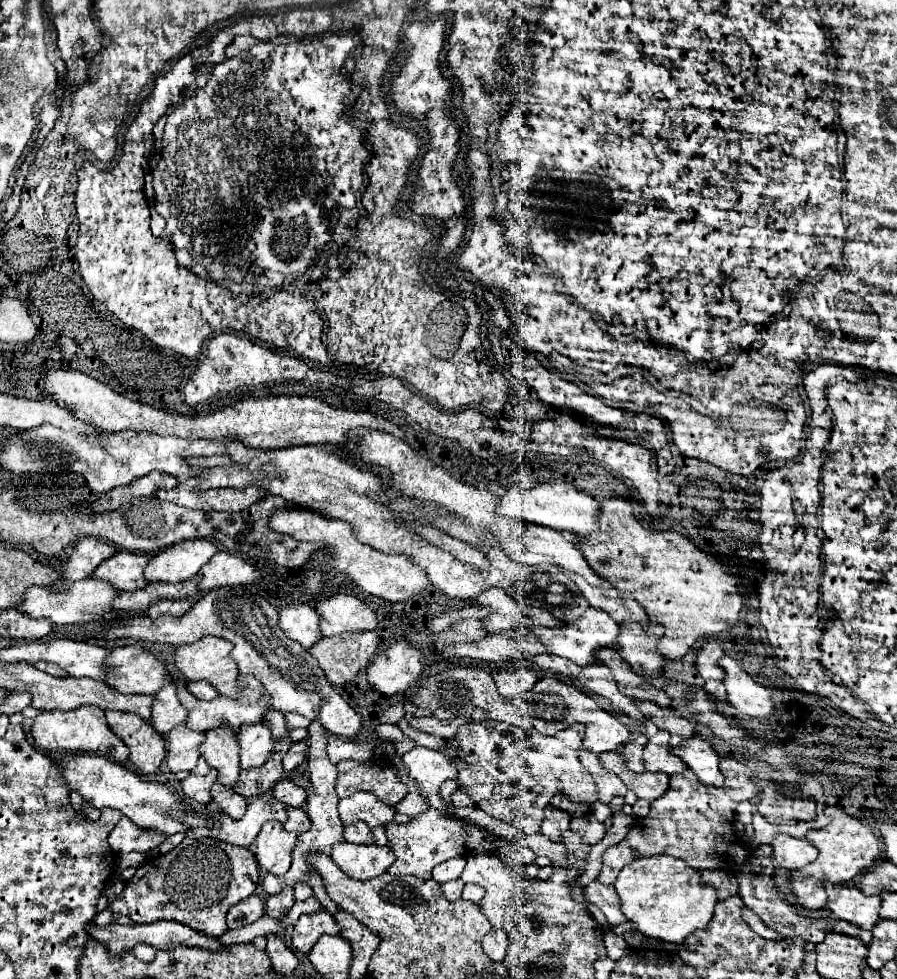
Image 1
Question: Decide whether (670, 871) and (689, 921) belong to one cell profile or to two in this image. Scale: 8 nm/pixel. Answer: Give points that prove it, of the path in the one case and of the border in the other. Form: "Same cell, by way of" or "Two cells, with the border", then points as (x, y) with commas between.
Same cell, by way of (676, 898)

